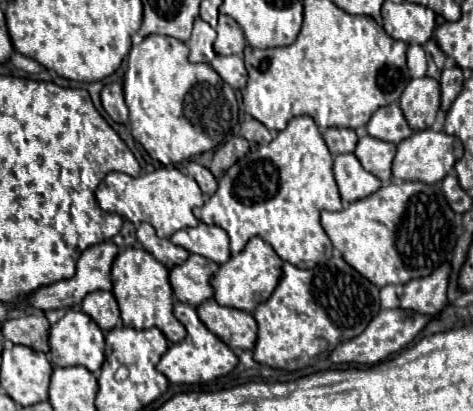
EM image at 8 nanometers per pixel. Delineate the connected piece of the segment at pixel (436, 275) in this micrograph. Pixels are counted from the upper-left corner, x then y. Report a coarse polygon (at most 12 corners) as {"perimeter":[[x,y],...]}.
{"perimeter":[[449,266],[411,280],[399,296],[403,310],[425,316],[447,304]]}

